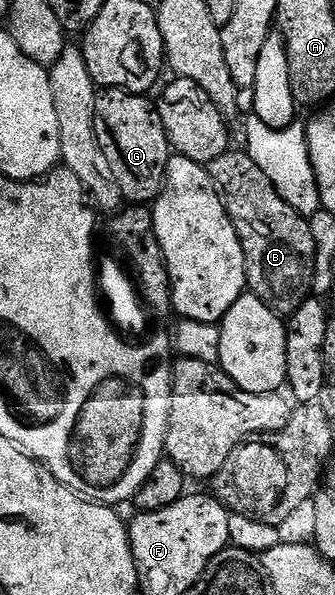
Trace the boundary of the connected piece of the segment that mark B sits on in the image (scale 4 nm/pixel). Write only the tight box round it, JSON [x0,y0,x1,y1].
[207,150,315,318]

